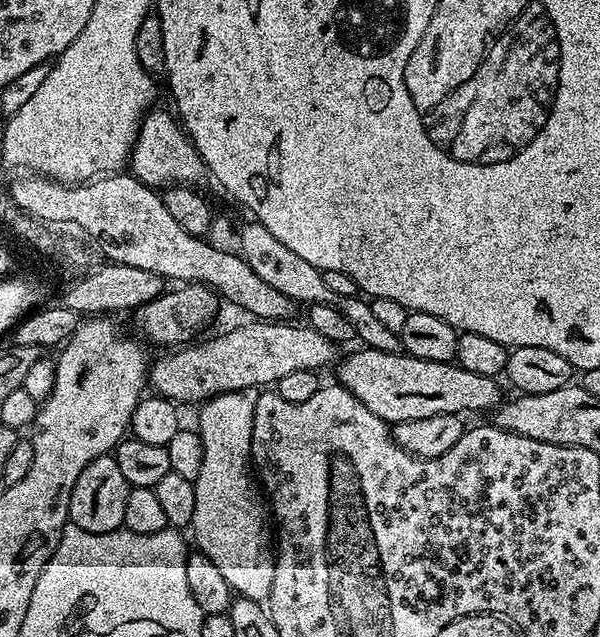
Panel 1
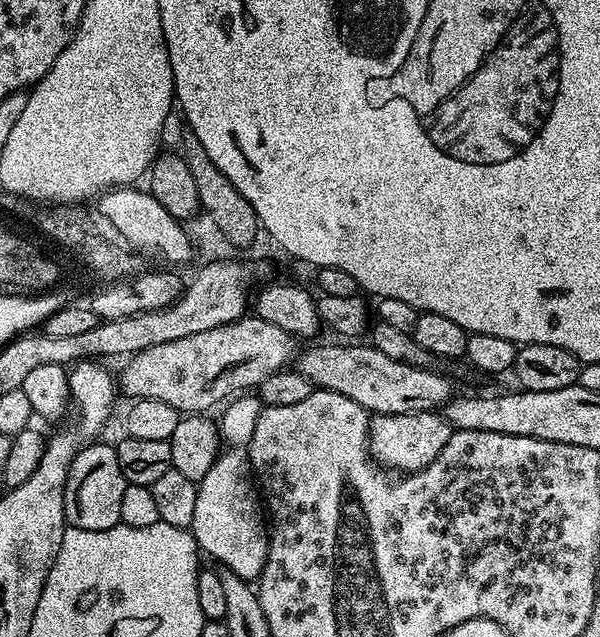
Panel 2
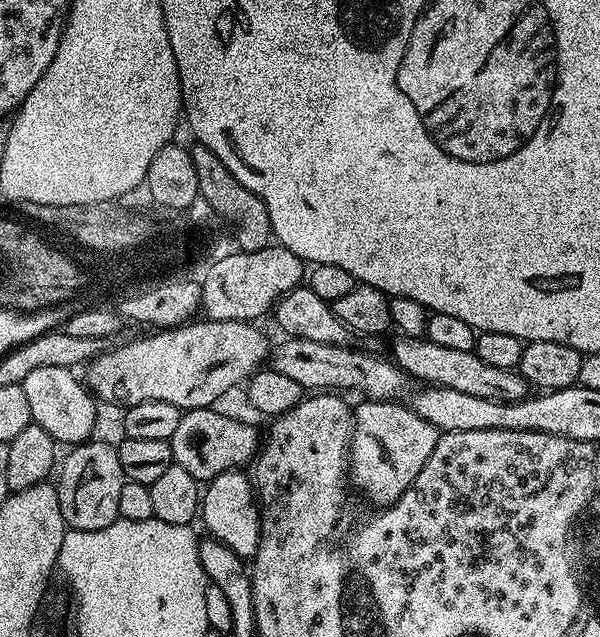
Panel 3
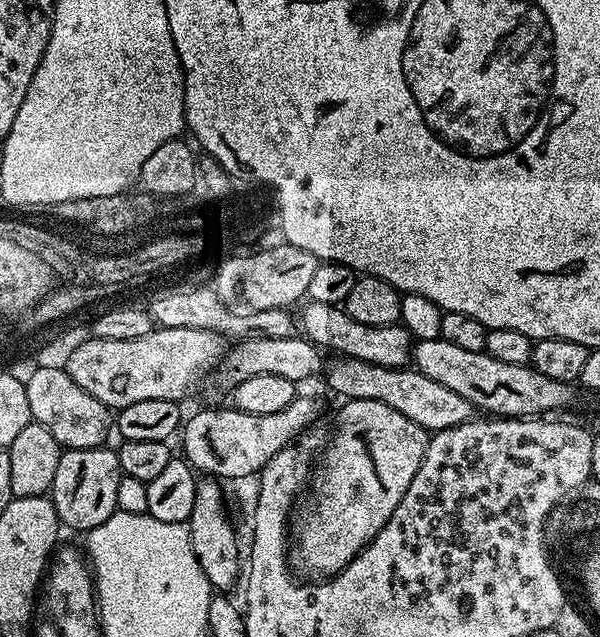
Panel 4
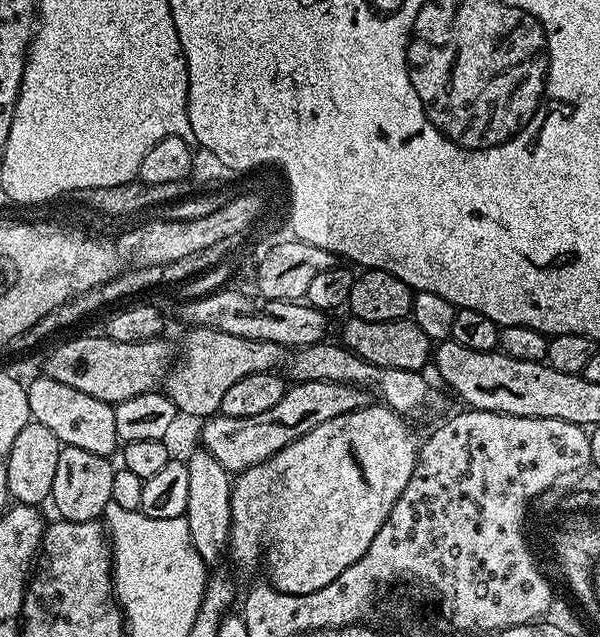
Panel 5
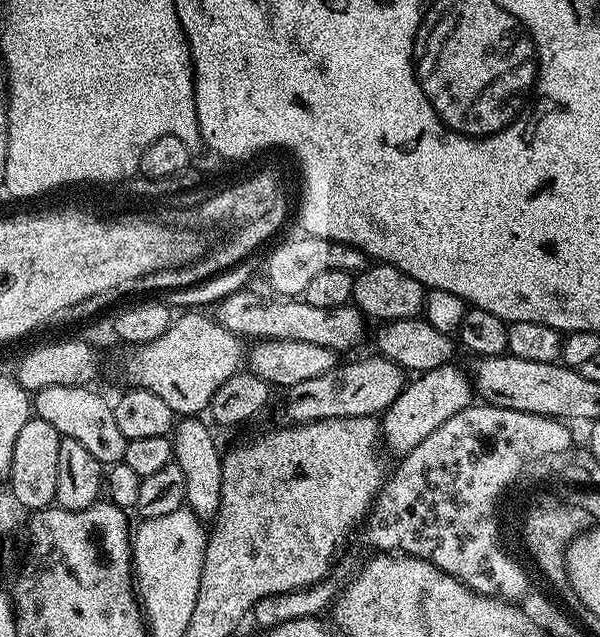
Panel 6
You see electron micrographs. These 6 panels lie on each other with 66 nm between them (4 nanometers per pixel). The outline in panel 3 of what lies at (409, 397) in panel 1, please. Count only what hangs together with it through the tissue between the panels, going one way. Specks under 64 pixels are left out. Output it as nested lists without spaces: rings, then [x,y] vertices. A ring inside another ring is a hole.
[[[288,338],[281,348],[270,352],[270,367],[278,374],[294,378],[305,390],[339,390],[341,393],[357,392],[364,400],[395,401],[410,384],[409,377],[387,355],[375,356],[372,352],[359,352],[353,346],[330,346],[326,342],[306,342]]]

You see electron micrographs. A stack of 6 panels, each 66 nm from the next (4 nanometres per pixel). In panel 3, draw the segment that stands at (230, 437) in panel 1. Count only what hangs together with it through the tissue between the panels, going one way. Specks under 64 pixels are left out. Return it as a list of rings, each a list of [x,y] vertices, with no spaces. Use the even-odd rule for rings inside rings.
[[[244,470],[223,472],[207,481],[202,492],[202,503],[198,513],[204,519],[204,528],[209,537],[222,542],[241,558],[251,558],[256,554],[260,537],[260,509],[254,495],[254,484],[249,473]]]

